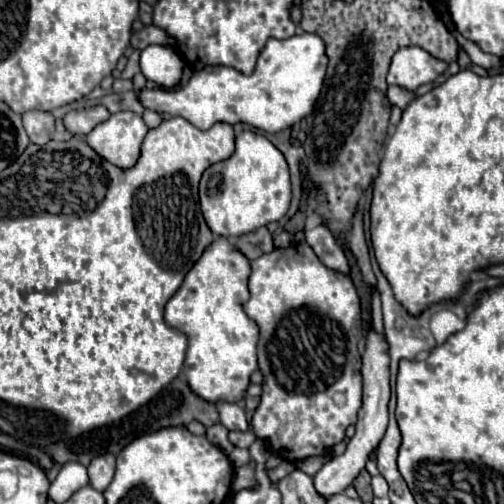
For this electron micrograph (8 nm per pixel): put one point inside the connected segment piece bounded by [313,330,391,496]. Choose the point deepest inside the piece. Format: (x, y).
(337, 474)

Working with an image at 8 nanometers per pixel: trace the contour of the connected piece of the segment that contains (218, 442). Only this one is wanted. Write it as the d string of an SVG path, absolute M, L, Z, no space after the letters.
M215 424L211 428L207 428L207 434L205 434L215 446L219 446L221 450L227 450L229 448L229 440L227 440L227 430L225 426L221 424Z

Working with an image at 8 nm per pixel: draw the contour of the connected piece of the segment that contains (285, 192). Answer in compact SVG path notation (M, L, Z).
M243 130L235 138L235 152L203 172L199 200L205 222L217 236L241 236L269 222L281 220L291 202L291 182L285 156L263 134Z

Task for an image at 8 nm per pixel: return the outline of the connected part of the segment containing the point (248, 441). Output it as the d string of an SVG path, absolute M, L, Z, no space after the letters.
M247 430L247 432L229 432L229 440L239 448L249 448L255 442L255 434L251 430Z

